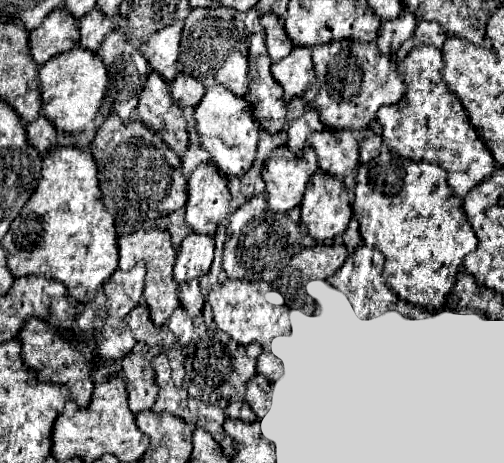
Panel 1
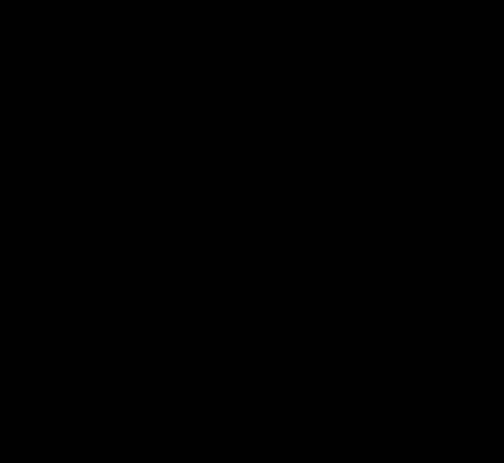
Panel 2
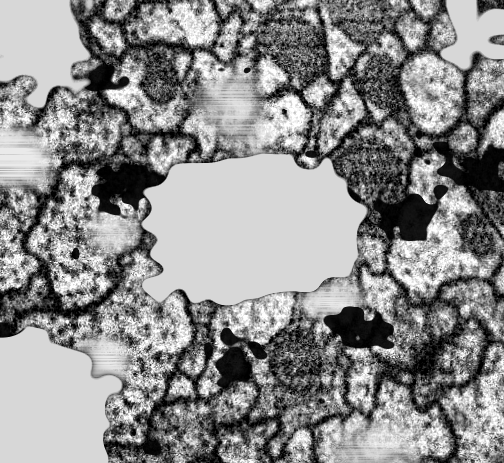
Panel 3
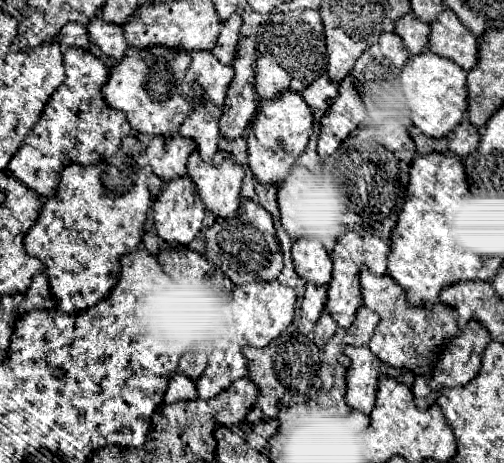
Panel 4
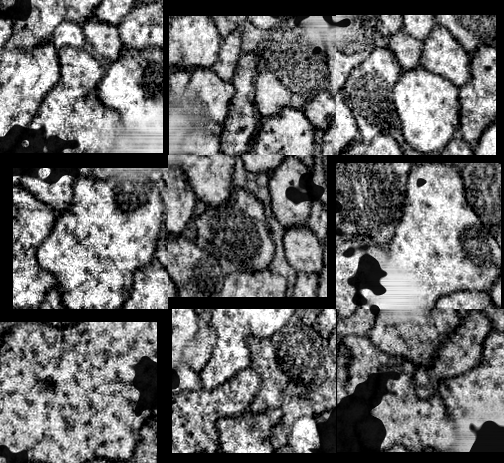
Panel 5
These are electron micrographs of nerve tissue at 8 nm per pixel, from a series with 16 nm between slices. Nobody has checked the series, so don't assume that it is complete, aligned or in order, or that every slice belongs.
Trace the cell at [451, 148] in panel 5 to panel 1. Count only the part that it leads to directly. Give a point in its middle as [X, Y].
[41, 137]

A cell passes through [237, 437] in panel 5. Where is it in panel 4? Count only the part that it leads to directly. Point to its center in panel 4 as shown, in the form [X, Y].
[243, 448]

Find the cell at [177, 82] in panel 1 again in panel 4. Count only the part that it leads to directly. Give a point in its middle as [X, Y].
[320, 95]

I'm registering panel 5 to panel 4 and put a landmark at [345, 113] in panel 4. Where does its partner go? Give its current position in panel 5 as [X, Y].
[336, 128]

